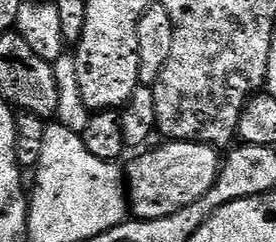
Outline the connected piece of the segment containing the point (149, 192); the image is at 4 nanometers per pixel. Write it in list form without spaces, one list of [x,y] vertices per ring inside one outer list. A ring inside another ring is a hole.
[[[170,140],[161,144],[165,145],[141,151],[146,153],[139,154],[123,173],[127,186],[127,204],[132,216],[139,221],[163,219],[163,215],[175,215],[175,211],[191,207],[195,199],[203,199],[203,195],[211,191],[221,170],[222,154],[212,145],[198,141]]]

